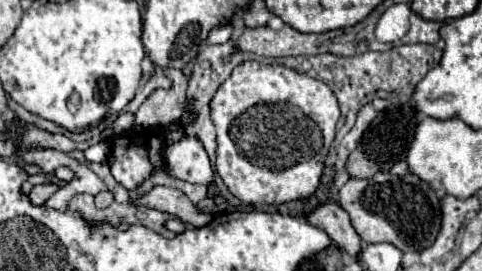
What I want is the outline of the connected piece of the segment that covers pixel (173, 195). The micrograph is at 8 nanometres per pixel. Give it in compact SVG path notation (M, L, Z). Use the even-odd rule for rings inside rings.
M157 185L143 197L133 199L131 203L135 207L153 207L157 211L165 211L171 217L179 217L183 223L191 223L193 227L203 227L213 219L211 213L199 211L185 193L181 193L179 189L173 189L173 187Z

